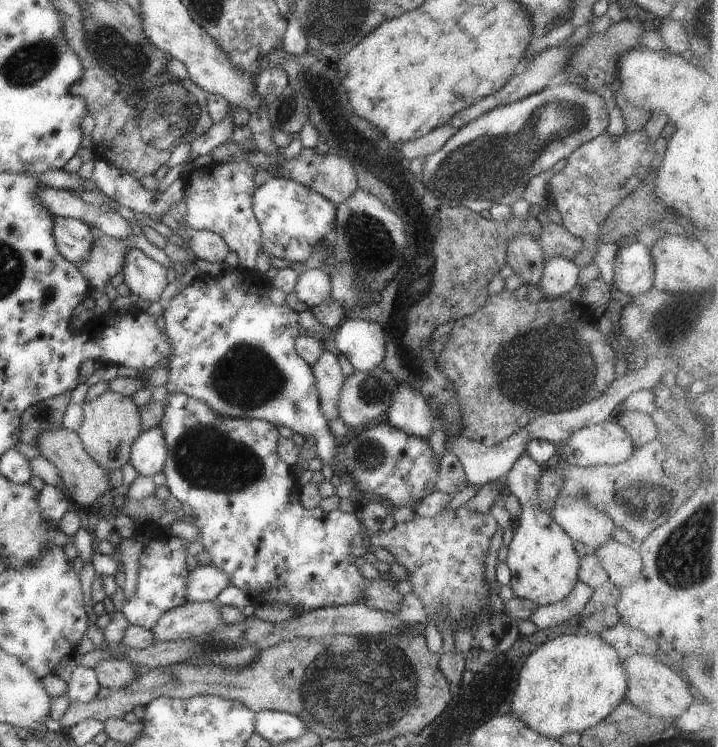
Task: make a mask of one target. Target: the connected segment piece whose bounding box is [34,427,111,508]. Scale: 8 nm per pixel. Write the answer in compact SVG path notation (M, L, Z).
M56 428L42 432L34 446L39 447L42 457L52 462L64 480L64 489L72 502L80 506L92 507L96 500L111 490L111 480L107 469L101 468L84 449L76 432Z

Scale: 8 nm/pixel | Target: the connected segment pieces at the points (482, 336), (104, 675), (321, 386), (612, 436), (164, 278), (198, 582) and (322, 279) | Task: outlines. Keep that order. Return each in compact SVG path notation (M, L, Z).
M503 289L498 294L492 293L480 309L476 309L470 316L462 317L456 321L452 332L445 337L444 343L445 348L438 354L437 362L441 372L448 376L448 379L456 388L457 402L463 411L464 418L461 434L469 440L480 442L482 445L489 447L500 444L506 438L514 436L518 430L522 430L524 426L532 424L534 420L541 418L541 416L575 409L586 402L598 399L616 381L615 364L618 359L617 354L609 345L607 338L599 331L597 320L592 315L591 309L583 301L571 301L564 296L558 299L543 297L538 302L530 302L530 300L526 299L518 300L518 298L515 298L515 292L510 290Z
M122 659L102 660L94 668L97 680L102 687L111 691L128 687L134 680L137 680L138 672L135 666Z
M332 349L325 350L325 354L312 366L311 370L317 377L321 412L328 421L338 419L341 416L339 412L341 391L346 378L337 354Z
M616 418L576 430L562 446L559 457L572 466L617 465L630 458L636 446Z
M135 248L128 252L122 270L124 270L124 283L140 299L157 302L169 284L167 268Z
M198 565L188 574L185 598L198 603L215 601L229 585L227 574L224 575L217 567Z
M322 269L303 270L299 274L295 293L302 304L312 308L331 298L331 277Z

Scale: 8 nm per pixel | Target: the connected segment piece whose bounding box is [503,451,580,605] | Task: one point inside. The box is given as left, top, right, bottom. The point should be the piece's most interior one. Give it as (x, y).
(543, 563)

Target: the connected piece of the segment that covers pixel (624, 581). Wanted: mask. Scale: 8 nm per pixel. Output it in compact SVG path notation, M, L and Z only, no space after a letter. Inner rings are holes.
M612 539L604 542L594 553L606 569L609 582L618 589L628 587L641 577L643 562L636 545L629 546Z

